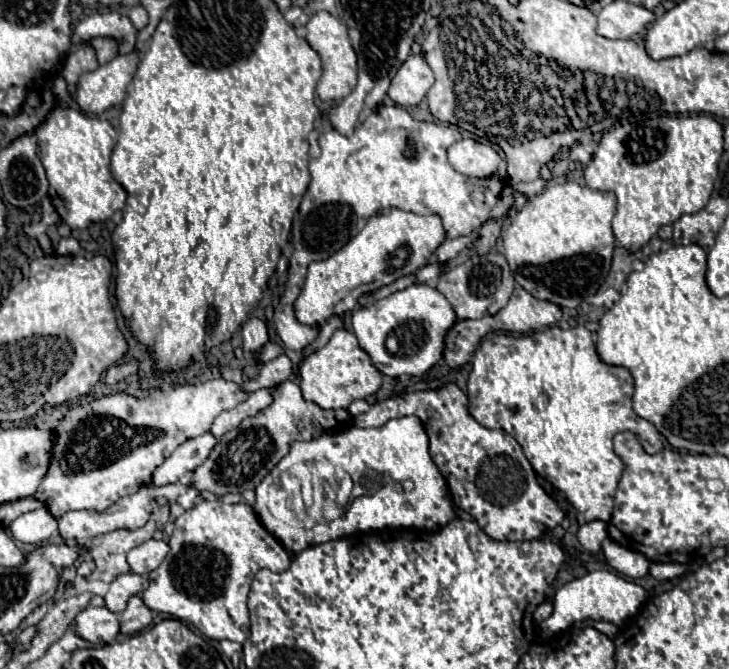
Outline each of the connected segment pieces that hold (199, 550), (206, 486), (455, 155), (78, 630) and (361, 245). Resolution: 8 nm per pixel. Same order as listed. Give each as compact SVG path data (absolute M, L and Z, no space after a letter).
M201 500L175 520L175 530L167 544L171 552L161 562L161 566L149 574L149 588L141 594L145 606L155 612L171 614L181 622L195 626L211 640L231 640L243 644L249 636L247 594L253 576L261 568L267 568L271 572L283 572L291 564L291 558L281 542L263 528L251 506L243 502L227 504L221 500Z
M287 380L273 388L271 394L273 402L267 408L245 418L237 428L225 432L217 440L209 458L193 472L189 480L191 488L215 496L241 494L241 490L257 488L259 482L273 470L273 466L287 456L291 442L313 440L335 428L335 412L317 408L313 402L305 402L295 382Z
M463 138L449 146L449 164L465 174L475 178L489 178L497 172L497 166L501 162L501 156L487 144L481 144L471 138Z
M85 608L75 618L75 634L93 644L111 644L119 634L119 618L107 608Z
M387 208L371 216L365 228L327 260L309 264L307 280L295 300L295 318L305 326L323 326L331 316L355 310L361 296L417 272L435 248L445 240L439 216L419 216L399 208Z

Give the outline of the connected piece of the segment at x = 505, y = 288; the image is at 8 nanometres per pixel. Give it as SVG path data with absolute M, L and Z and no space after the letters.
M489 252L485 256L471 256L467 262L449 268L437 284L437 290L451 302L459 320L465 318L483 318L489 314L497 314L509 300L515 288L513 274L503 254Z

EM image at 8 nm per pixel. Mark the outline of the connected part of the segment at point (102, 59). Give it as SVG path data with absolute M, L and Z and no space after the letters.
M97 38L91 40L93 48L97 50L97 58L99 64L107 64L109 60L113 60L117 56L117 44L113 44L113 40L105 40L105 38Z

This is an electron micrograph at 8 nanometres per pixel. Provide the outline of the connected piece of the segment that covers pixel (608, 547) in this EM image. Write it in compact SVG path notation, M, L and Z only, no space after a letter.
M609 538L603 544L603 554L607 558L607 564L613 566L619 574L623 574L627 578L639 580L639 578L649 574L651 562L645 556L641 556L641 552L633 552L633 550L621 548L619 544L615 544Z

